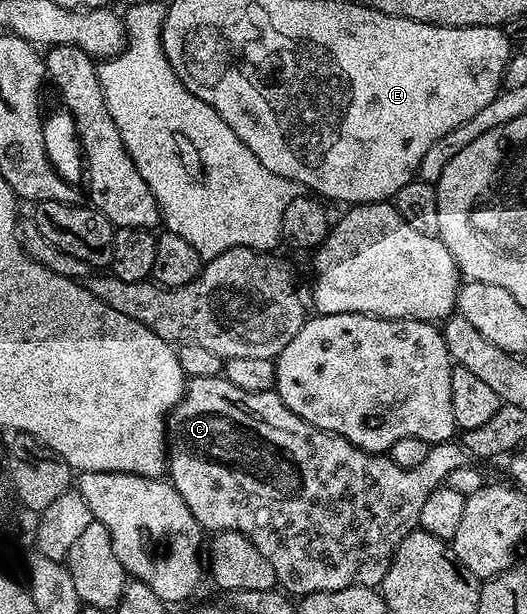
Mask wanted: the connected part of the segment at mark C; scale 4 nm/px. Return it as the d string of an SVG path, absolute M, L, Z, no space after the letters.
M225 375L212 378L189 378L182 399L178 401L178 405L170 411L170 415L166 418L166 439L168 441L168 479L180 494L180 498L184 498L184 502L188 502L188 510L192 510L192 518L196 518L198 527L210 534L215 532L244 534L244 538L248 538L252 542L252 546L256 546L256 550L260 550L260 554L264 554L264 558L268 558L268 562L272 562L272 570L276 574L281 591L294 598L301 598L317 592L344 590L348 586L372 588L381 585L396 546L409 532L418 528L420 510L424 507L428 494L432 494L432 490L443 487L449 472L460 466L471 466L472 464L469 448L458 442L447 442L433 445L428 458L424 458L424 462L420 462L420 466L401 468L399 464L390 459L389 455L368 453L342 436L325 432L304 422L299 416L292 414L292 410L288 410L288 406L284 406L277 391L248 394L248 390L240 390L240 386L232 386L232 382L228 382Z

